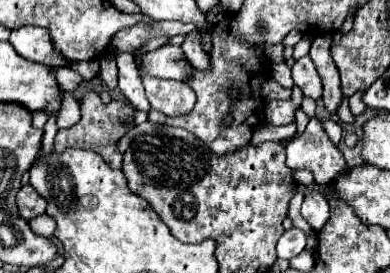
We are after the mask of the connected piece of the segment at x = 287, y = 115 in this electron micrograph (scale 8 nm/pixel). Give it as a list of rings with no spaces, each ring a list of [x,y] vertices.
[[[293,87],[293,97],[289,101],[271,101],[267,103],[267,121],[271,125],[287,125],[295,119],[295,109],[301,105],[303,91],[299,87]]]

